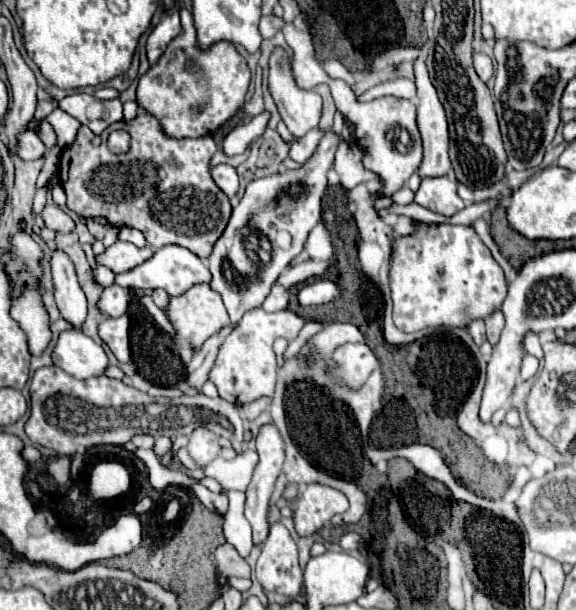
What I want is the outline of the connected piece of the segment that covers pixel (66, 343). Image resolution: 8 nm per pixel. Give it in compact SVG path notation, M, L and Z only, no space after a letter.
M73 328L59 336L57 352L53 350L53 362L75 378L103 376L109 366L103 348Z

